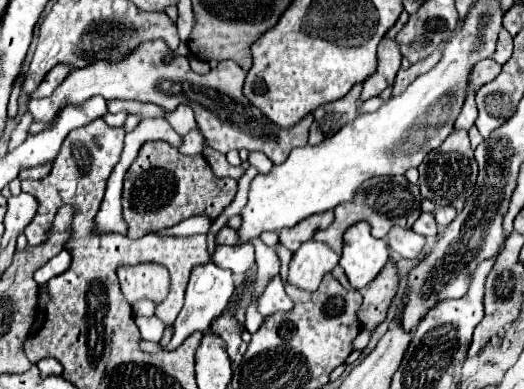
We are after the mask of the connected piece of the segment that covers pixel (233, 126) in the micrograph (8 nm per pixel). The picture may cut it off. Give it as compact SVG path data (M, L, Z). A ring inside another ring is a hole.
M149 40L149 42L145 42L145 44L139 44L129 56L125 56L125 58L121 58L119 62L111 62L111 60L99 60L99 62L93 62L93 64L89 64L89 66L85 66L85 68L79 68L79 70L71 70L69 72L69 76L59 84L59 88L55 88L55 92L51 94L51 96L47 96L47 98L31 98L29 100L29 112L31 112L31 116L33 116L33 122L43 122L43 124L49 124L49 122L53 122L53 118L57 116L57 112L59 112L59 108L61 106L69 106L69 104L81 104L81 102L85 102L85 100L89 100L91 96L103 96L105 100L139 100L139 102L151 102L151 104L157 104L157 106L161 106L161 108L165 108L167 112L173 112L175 108L177 108L177 104L189 104L191 108L193 108L193 112L195 112L195 120L197 120L197 128L203 132L203 136L207 138L207 144L211 146L211 148L215 148L217 152L221 152L221 154L227 154L229 150L241 150L241 148L245 148L245 150L249 150L249 152L263 152L263 154L267 154L267 158L273 162L273 164L281 164L283 160L285 160L285 156L289 156L289 152L293 150L293 148L297 148L297 146L305 146L307 144L307 134L309 134L309 126L311 126L311 122L313 122L313 112L311 114L307 114L303 120L299 120L297 124L293 124L293 128L281 128L281 126L277 126L277 124L273 124L271 120L267 120L267 116L261 112L261 110L257 110L253 104L249 104L249 100L245 98L245 94L243 94L243 84L245 82L245 78L247 76L247 72L245 72L236 62L233 60L225 60L219 62L216 68L211 70L211 74L205 74L205 76L199 76L199 74L195 74L193 70L191 70L191 66L189 66L189 60L185 58L185 56L173 56L169 62L165 62L165 56L167 54L171 54L171 50L167 48L167 44L165 44L165 40ZM215 70L219 70L219 80L207 80L207 76L217 76L217 72ZM225 72L226 78L226 88L223 90L223 86L225 84L221 84L221 74Z

